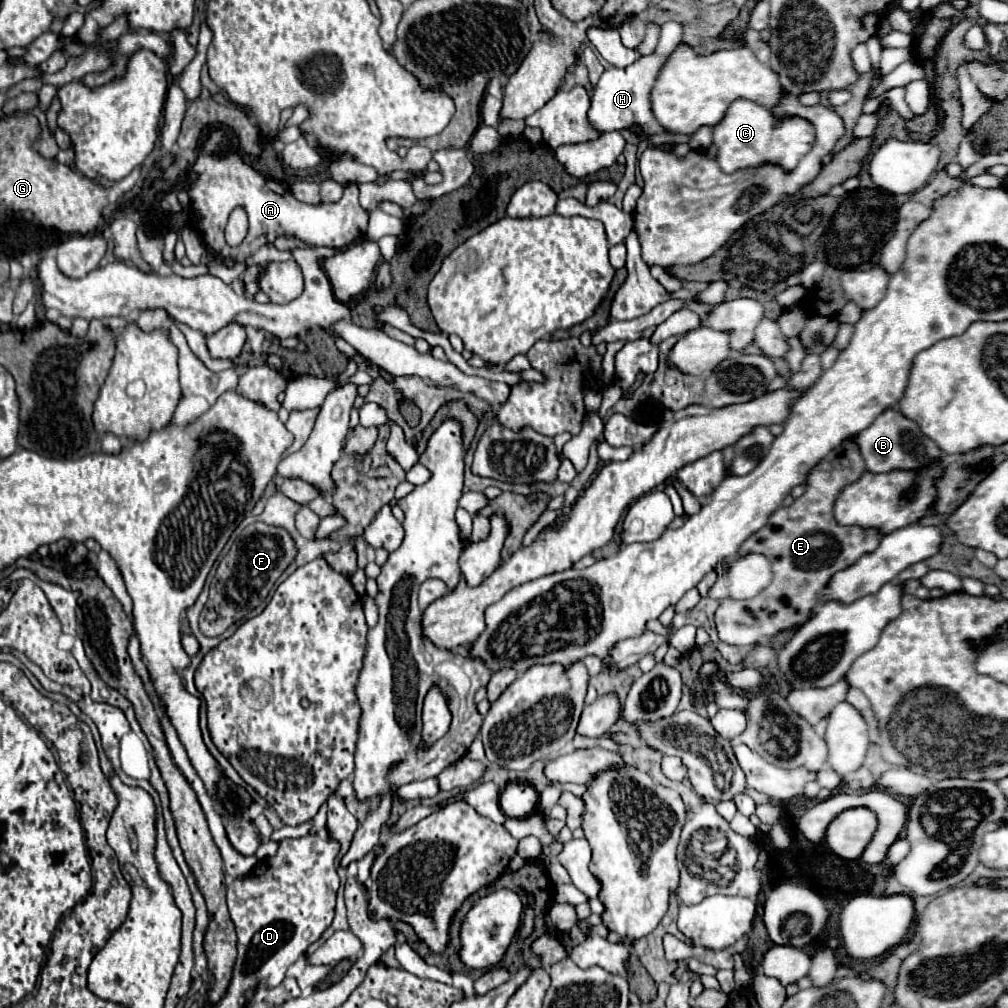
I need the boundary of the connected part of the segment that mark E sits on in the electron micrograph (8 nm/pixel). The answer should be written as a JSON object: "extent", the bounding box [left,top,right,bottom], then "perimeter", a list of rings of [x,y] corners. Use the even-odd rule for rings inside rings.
{"extent":[716,441,882,645],"perimeter":[[[844,441],[828,457],[824,457],[816,469],[812,469],[804,483],[806,493],[794,499],[790,507],[772,513],[768,525],[744,541],[740,553],[764,553],[772,561],[774,579],[754,599],[722,599],[716,611],[716,629],[722,641],[730,645],[750,645],[768,639],[778,631],[802,625],[808,621],[812,607],[816,605],[816,591],[824,587],[836,571],[852,565],[864,553],[870,553],[878,547],[882,537],[878,529],[860,529],[860,525],[842,527],[834,519],[836,497],[846,485],[858,481],[864,471],[866,465],[856,441]],[[836,465],[840,471],[836,471]]]}

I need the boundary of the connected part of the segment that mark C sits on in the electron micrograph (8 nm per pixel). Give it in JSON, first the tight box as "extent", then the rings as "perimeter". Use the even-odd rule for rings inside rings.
{"extent":[714,99,816,173],"perimeter":[[[736,99],[724,119],[714,127],[714,145],[718,149],[718,165],[724,173],[740,169],[756,169],[760,165],[780,165],[784,171],[796,169],[798,161],[812,149],[816,141],[814,125],[796,115],[776,117],[770,109],[748,99]]]}

